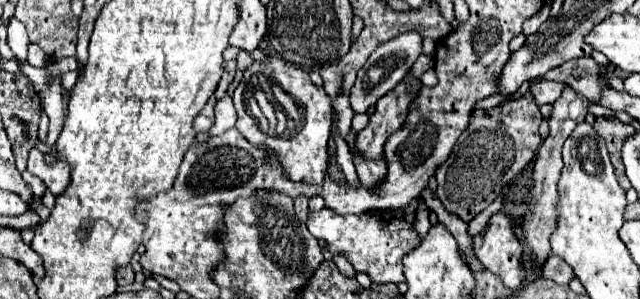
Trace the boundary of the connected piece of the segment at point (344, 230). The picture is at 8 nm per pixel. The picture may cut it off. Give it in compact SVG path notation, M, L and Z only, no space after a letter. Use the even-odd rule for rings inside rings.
M412 201L408 207L398 211L370 211L362 215L336 215L330 209L322 209L318 213L310 213L308 231L316 239L324 239L332 253L344 251L348 261L356 271L364 271L370 275L372 283L400 283L404 281L402 257L410 253L420 237L414 231L414 211L418 201ZM384 221L384 225L382 225Z

